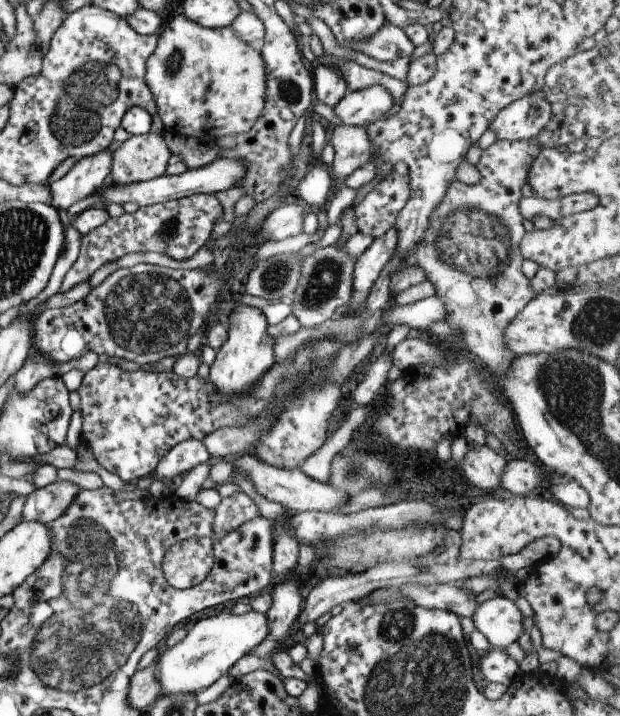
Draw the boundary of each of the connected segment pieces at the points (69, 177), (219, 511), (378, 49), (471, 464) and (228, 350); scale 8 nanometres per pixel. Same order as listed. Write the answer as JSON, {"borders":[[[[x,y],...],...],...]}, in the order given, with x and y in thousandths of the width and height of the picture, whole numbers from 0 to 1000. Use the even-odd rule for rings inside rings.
{"borders":[[[[173,209],[131,222],[106,246],[79,260],[81,285],[105,300],[118,285],[152,272],[165,261],[181,226],[181,215]]],[[[390,686],[358,694],[345,715],[344,743],[337,747],[342,754],[358,753],[390,733],[423,722],[413,701]]],[[[621,35],[594,57],[574,59],[565,64],[606,85],[635,85],[663,80],[669,70],[668,61],[655,52],[653,45],[634,35]]],[[[784,620],[777,624],[755,623],[753,634],[750,635],[750,642],[745,642],[742,648],[744,661],[747,662],[748,670],[765,676],[765,679],[784,682],[792,684],[794,689],[802,689],[803,682],[808,682],[806,670],[816,652],[818,644],[813,638],[805,637],[792,628]]],[[[382,423],[371,440],[369,466],[365,479],[348,490],[348,503],[339,511],[339,531],[347,545],[365,557],[400,552],[415,539],[429,520],[444,508],[440,472],[434,469],[431,441],[411,429],[394,429]]]]}

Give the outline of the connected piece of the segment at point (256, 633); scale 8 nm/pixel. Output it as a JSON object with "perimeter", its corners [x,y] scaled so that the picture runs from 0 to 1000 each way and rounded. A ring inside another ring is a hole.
{"perimeter":[[[400,853],[394,859],[358,855],[316,869],[292,897],[261,911],[247,925],[260,959],[256,972],[318,971],[335,962],[360,943],[368,941],[384,922],[406,911],[431,888],[429,860],[411,853]]]}

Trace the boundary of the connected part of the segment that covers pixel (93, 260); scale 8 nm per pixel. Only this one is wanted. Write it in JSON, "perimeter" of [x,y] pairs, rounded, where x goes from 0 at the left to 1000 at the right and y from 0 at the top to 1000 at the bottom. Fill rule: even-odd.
{"perimeter":[[[318,270],[306,275],[282,278],[252,286],[224,289],[216,299],[179,303],[155,321],[132,330],[129,358],[106,385],[97,409],[142,392],[155,377],[169,369],[190,365],[203,355],[247,352],[285,365],[306,362],[335,335],[345,307],[360,302],[360,291],[345,270]]]}

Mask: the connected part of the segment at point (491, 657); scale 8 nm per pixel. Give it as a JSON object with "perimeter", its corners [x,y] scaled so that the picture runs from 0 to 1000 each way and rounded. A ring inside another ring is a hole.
{"perimeter":[[[797,904],[776,922],[777,933],[774,936],[790,953],[823,958],[837,946],[844,944],[839,939],[837,927],[815,906]]]}

